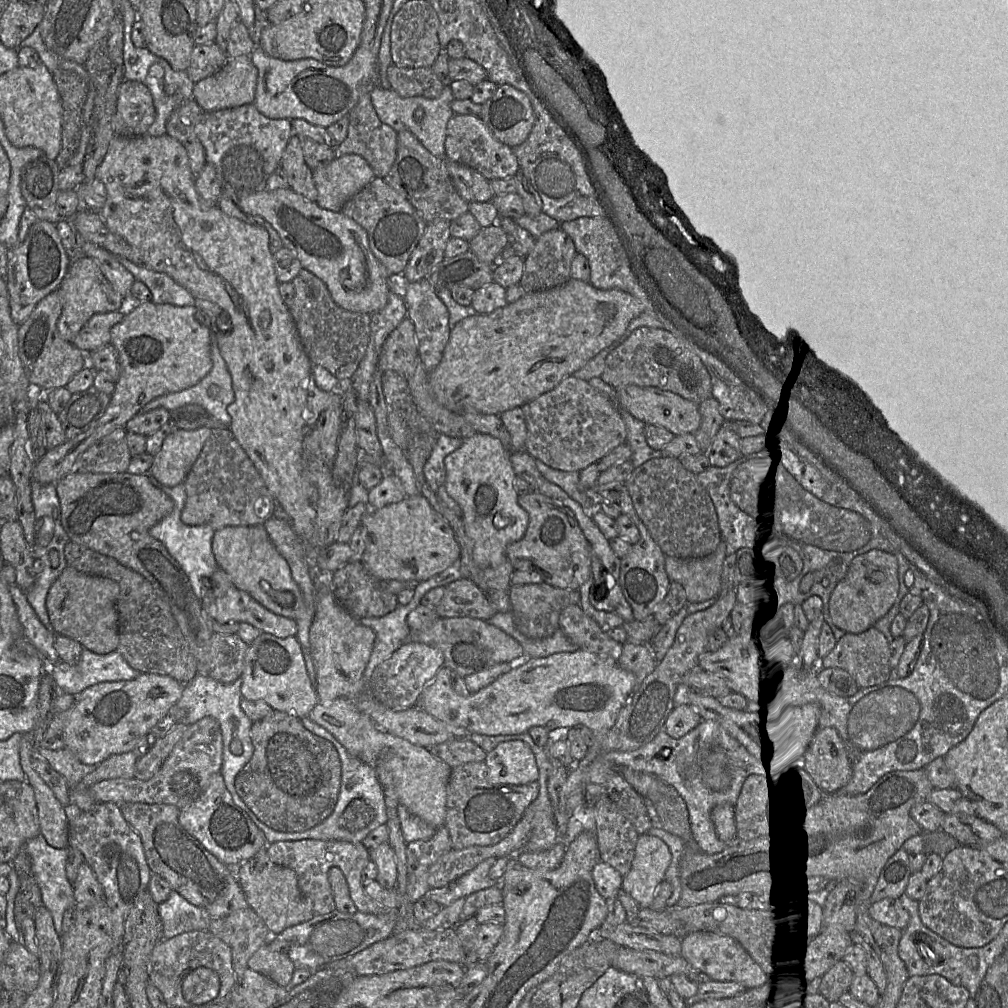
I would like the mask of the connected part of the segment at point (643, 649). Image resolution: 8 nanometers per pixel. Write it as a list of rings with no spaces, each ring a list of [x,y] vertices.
[[[627,640],[622,645],[617,663],[622,669],[633,673],[637,684],[640,684],[654,670],[657,661],[649,644]]]

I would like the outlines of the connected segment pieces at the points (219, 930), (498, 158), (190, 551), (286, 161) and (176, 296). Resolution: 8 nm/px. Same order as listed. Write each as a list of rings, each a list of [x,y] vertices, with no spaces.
[[[251,907],[233,911],[221,919],[209,919],[208,931],[230,947],[236,983],[248,968],[249,958],[271,935]]]
[[[454,114],[450,118],[446,129],[445,154],[447,160],[477,171],[488,181],[512,178],[519,171],[513,149],[496,140],[478,116]]]
[[[184,483],[174,487],[162,484],[162,489],[174,501],[174,508],[168,516],[154,525],[149,533],[153,538],[162,542],[170,555],[180,564],[190,580],[195,595],[202,601],[207,591],[202,578],[210,579],[219,568],[212,550],[215,530],[208,525],[189,526],[182,522],[181,512],[187,499]]]
[[[298,134],[290,137],[281,158],[290,188],[306,200],[317,202],[318,192],[312,170],[306,164],[303,154],[303,139]]]
[[[117,256],[136,278],[144,282],[153,294],[156,304],[173,304],[177,306],[194,306],[196,298],[171,276],[163,272],[157,272],[143,266],[139,266],[124,256]]]

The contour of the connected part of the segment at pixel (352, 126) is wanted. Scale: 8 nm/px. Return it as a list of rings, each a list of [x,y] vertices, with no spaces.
[[[363,91],[347,116],[348,134],[345,140],[335,146],[336,158],[346,154],[359,155],[369,163],[375,177],[384,178],[396,159],[397,131],[379,119],[371,102],[370,91]]]

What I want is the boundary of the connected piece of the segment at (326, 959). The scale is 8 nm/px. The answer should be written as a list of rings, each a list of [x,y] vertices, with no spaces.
[[[397,909],[374,915],[356,911],[353,914],[334,910],[286,928],[275,937],[287,941],[287,955],[296,969],[307,969],[311,975],[326,965],[353,956],[375,942],[392,934],[397,921]]]

